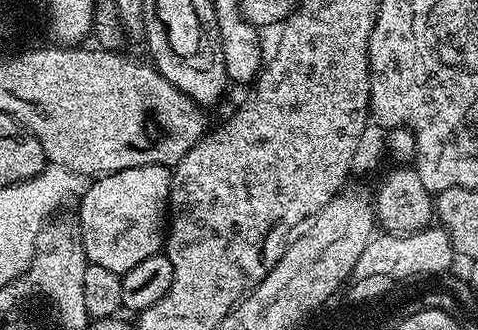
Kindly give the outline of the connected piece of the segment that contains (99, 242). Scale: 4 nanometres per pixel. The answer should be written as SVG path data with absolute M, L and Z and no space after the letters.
M161 164L127 168L96 178L79 204L77 224L83 250L92 265L120 275L162 250L171 194L171 169Z

